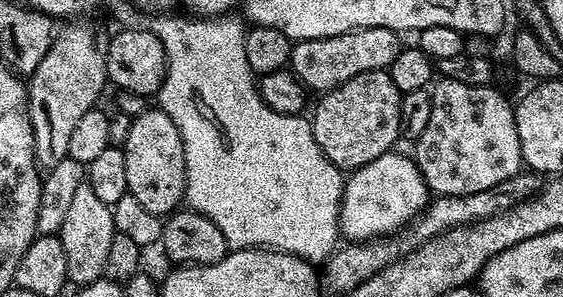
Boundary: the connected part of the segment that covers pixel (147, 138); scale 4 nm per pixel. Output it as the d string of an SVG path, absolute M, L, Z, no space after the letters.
M148 109L132 118L129 141L122 147L125 153L125 174L129 177L127 194L137 197L149 213L166 217L185 199L185 149L173 117L158 109Z

